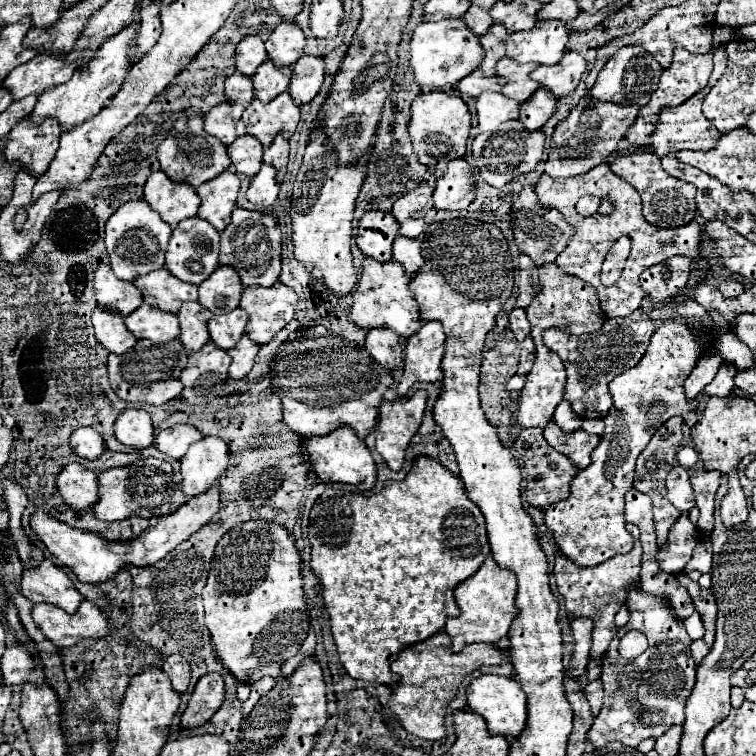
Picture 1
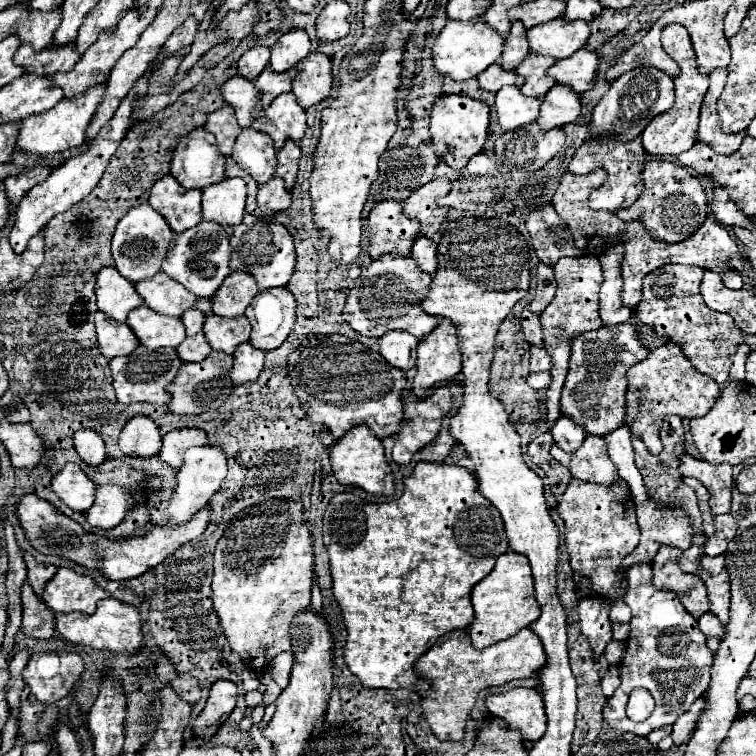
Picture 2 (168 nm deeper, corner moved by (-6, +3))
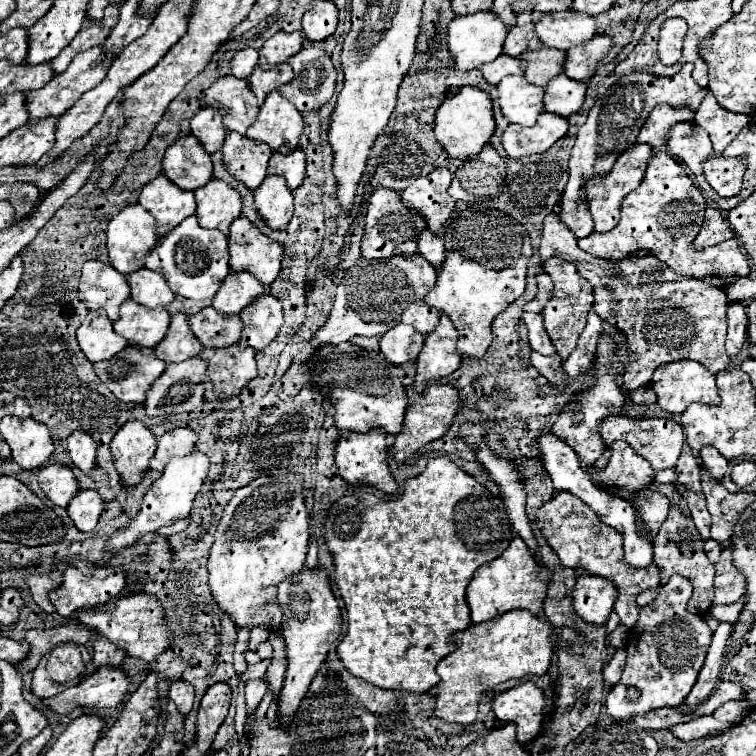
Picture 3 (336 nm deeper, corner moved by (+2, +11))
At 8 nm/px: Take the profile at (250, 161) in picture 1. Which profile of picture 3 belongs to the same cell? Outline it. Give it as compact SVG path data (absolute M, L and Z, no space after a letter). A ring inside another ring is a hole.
M228 132L224 140L224 164L236 180L244 182L250 190L256 190L266 178L268 160L272 150L260 140L250 140L238 132Z

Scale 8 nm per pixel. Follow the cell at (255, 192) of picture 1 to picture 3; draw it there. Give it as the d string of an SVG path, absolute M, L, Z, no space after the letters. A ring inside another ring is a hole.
M266 176L260 188L254 190L254 202L258 214L266 220L270 228L284 230L292 218L294 204L292 192L288 192L286 180L282 176Z

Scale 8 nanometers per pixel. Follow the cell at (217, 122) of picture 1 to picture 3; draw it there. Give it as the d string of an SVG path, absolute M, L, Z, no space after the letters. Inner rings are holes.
M206 106L192 118L192 134L196 138L200 138L204 150L208 154L212 154L212 152L222 148L226 132L228 130L222 124L222 114L216 108Z

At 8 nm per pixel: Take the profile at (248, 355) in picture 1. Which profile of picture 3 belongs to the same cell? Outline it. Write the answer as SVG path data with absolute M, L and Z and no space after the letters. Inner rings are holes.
M232 344L226 348L204 350L200 356L208 360L208 376L204 380L208 402L238 394L256 376L254 348Z

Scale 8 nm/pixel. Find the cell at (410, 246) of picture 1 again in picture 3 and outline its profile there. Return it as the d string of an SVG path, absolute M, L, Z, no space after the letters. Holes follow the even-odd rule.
M424 230L418 236L418 254L422 254L434 268L440 268L444 262L444 240L430 230Z

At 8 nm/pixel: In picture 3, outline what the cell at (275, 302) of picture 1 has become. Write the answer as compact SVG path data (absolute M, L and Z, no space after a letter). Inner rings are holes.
M272 294L258 296L242 310L240 318L244 322L244 330L238 346L242 348L250 346L254 350L262 350L276 338L276 334L282 328L284 322L282 302Z

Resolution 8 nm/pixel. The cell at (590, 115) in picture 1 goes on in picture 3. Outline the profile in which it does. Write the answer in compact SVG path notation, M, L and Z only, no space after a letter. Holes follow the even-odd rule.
M632 144L628 146L614 162L612 170L606 176L592 176L584 190L586 190L586 200L590 206L590 214L594 218L594 230L596 232L608 232L612 230L618 220L620 220L620 204L622 200L642 182L644 178L644 168L648 166L648 156L652 156L652 148L648 144Z

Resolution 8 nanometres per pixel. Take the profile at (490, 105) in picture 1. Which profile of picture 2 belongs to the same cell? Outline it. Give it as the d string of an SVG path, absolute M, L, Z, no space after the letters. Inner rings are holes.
M504 86L496 92L496 112L502 130L516 130L536 122L540 114L540 98L528 98L518 86Z

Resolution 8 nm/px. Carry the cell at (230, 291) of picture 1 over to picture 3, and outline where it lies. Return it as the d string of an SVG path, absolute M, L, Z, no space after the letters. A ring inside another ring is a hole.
M230 272L216 292L212 306L222 314L240 314L240 310L250 304L256 296L264 294L264 286L248 272Z

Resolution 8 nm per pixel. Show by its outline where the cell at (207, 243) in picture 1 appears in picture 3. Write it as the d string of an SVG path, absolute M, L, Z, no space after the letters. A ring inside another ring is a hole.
M188 216L174 230L170 230L158 240L156 248L150 252L150 256L146 256L146 268L160 272L174 294L180 294L190 300L214 298L214 292L230 274L228 240L220 230L202 228L196 216Z

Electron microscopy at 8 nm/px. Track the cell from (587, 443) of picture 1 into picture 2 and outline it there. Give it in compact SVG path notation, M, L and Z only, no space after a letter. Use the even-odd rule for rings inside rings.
M588 436L582 448L576 452L564 452L558 446L552 446L550 454L552 458L556 458L562 466L570 470L572 478L594 482L594 484L604 484L604 486L612 486L622 480L600 436Z

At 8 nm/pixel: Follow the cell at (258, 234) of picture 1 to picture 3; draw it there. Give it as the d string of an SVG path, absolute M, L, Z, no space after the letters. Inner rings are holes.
M238 216L230 224L230 270L246 270L260 284L272 284L282 270L284 246L258 230L254 222Z

